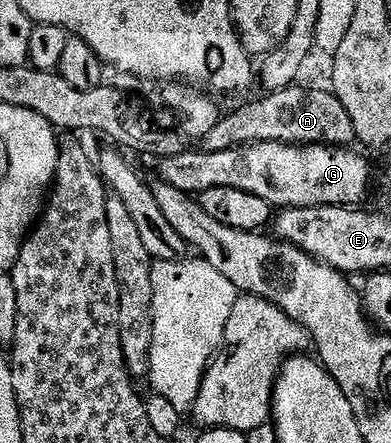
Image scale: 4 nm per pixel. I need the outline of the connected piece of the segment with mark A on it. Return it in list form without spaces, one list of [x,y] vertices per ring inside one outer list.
[[[294,84],[266,93],[265,98],[253,102],[250,106],[241,106],[238,110],[227,113],[211,128],[211,132],[203,140],[204,149],[219,152],[236,146],[249,146],[253,142],[282,142],[288,146],[339,146],[348,147],[355,139],[355,128],[351,128],[351,116],[347,116],[347,108],[339,104],[332,89],[308,90],[302,84]]]

